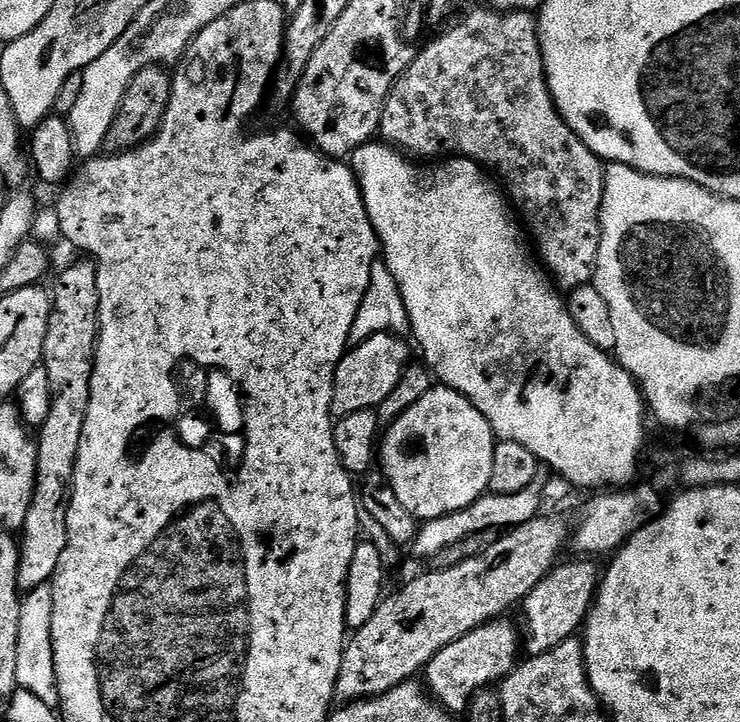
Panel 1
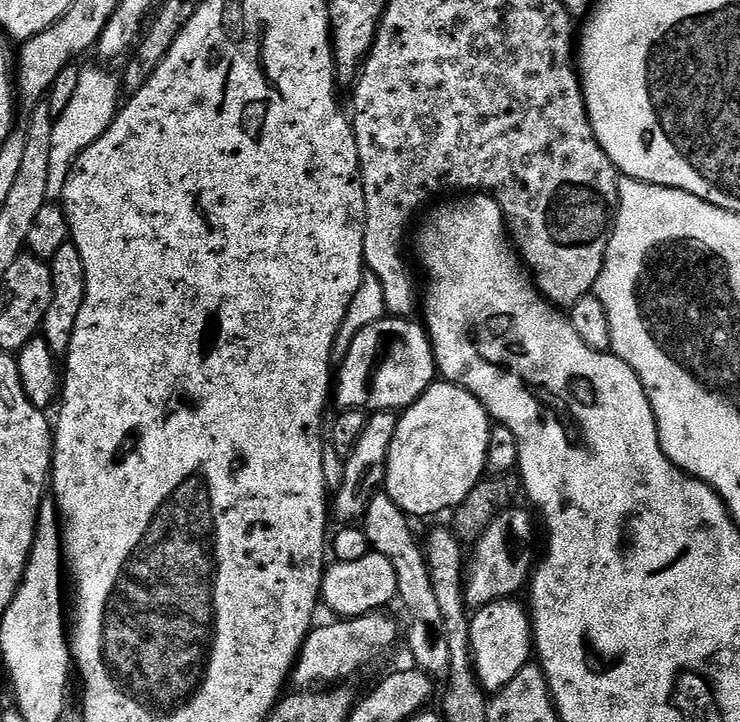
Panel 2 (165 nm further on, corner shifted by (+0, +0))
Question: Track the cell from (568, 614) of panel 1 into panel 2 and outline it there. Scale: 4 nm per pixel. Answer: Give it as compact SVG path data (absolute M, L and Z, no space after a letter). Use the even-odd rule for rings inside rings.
M519 599L496 600L475 609L470 624L470 646L476 676L484 691L495 694L502 691L533 659L534 637L529 609Z

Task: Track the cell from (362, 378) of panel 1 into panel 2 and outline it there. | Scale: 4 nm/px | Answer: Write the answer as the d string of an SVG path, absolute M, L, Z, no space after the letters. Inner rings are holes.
M385 318L366 326L339 361L334 400L344 410L396 412L410 407L434 383L438 373L432 340L423 323L412 318Z

